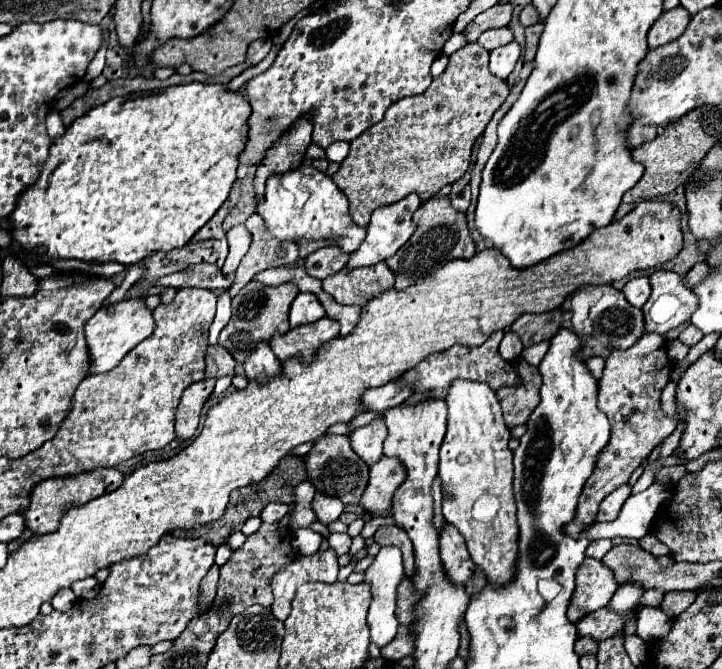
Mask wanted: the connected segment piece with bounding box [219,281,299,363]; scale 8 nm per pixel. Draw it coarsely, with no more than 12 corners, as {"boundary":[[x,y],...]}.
{"boundary":[[247,283],[219,333],[237,363],[289,331],[299,289]]}

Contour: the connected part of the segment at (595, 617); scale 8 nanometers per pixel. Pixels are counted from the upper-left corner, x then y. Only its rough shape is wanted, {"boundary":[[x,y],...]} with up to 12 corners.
{"boundary":[[607,607],[583,617],[579,637],[605,641],[623,631],[617,613]]}

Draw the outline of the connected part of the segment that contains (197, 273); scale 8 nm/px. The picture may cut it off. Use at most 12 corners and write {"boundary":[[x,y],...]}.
{"boundary":[[213,263],[189,265],[163,275],[157,287],[229,289],[231,281]]}

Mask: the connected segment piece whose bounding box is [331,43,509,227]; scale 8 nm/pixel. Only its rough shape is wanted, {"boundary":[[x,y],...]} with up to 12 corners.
{"boundary":[[469,43],[351,141],[357,225],[463,177],[509,95]]}

